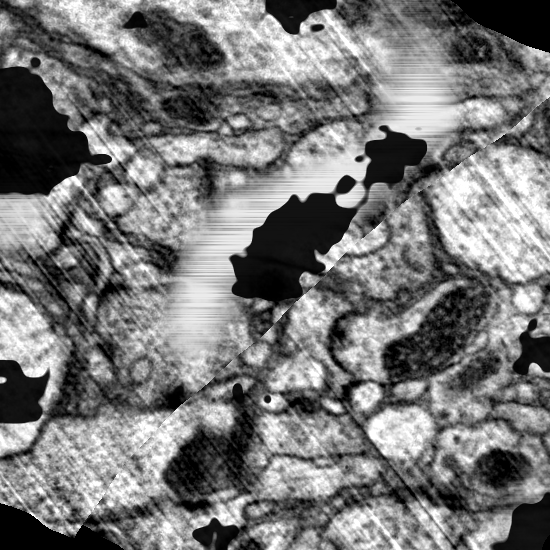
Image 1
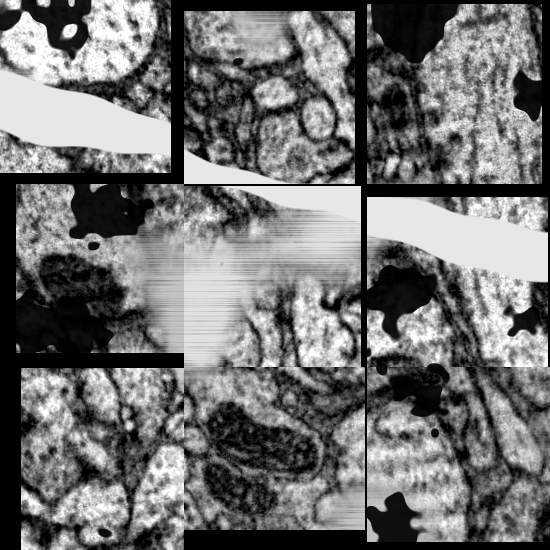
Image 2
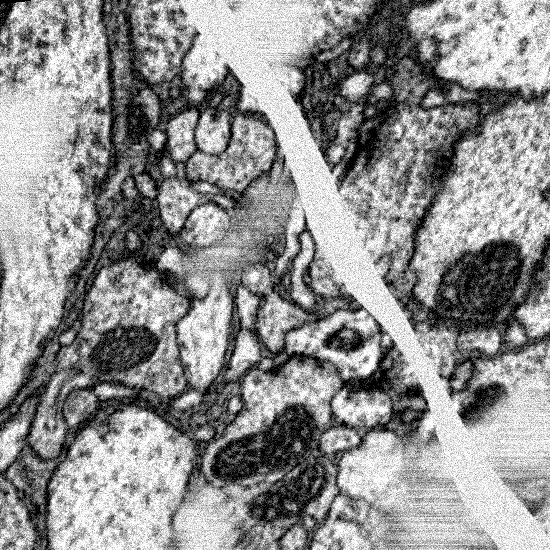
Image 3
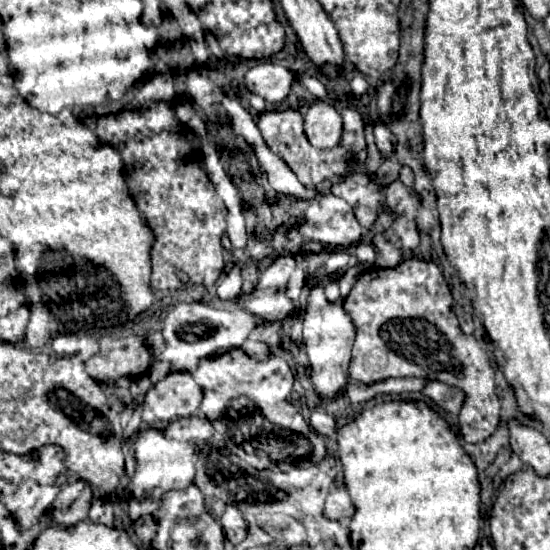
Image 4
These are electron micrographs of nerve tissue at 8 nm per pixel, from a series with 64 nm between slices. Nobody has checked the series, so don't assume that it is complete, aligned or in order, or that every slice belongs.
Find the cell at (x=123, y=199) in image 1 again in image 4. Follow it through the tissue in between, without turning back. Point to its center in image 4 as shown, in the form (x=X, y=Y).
(x=272, y=81)

